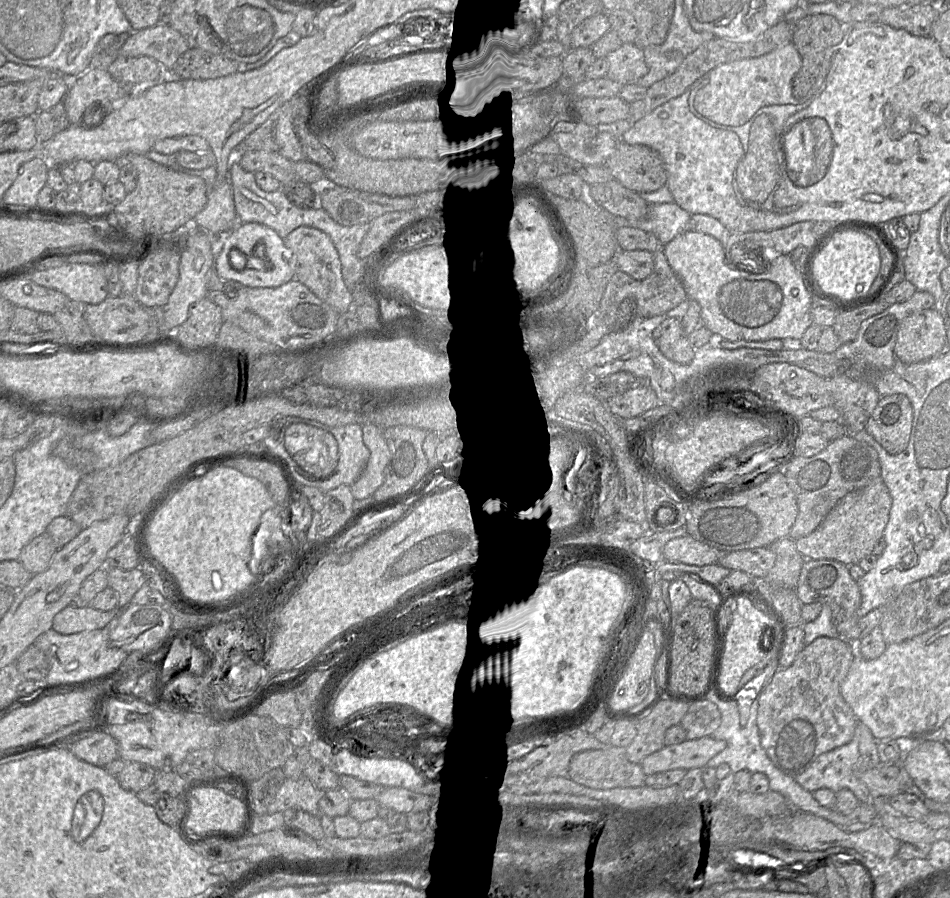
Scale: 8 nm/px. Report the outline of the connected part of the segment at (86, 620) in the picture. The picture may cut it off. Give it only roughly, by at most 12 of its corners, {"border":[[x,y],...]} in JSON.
{"border":[[69,605],[51,629],[71,635],[103,629],[117,611]]}

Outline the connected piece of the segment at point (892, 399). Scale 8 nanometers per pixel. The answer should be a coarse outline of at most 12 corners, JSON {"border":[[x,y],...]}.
{"border":[[882,396],[865,430],[889,454],[910,441],[914,410]]}

